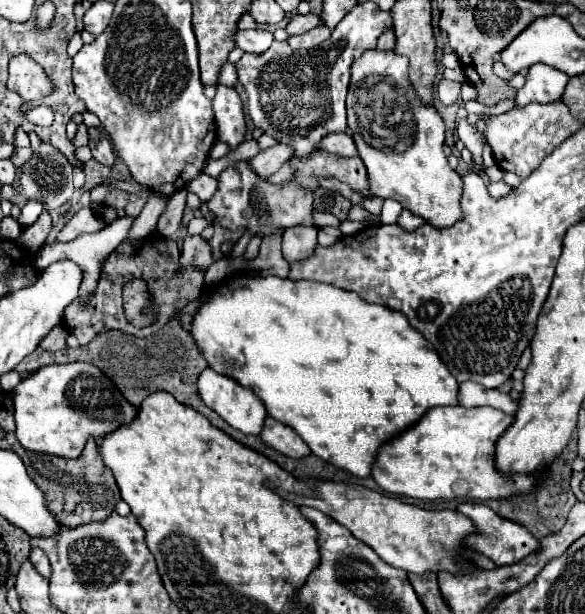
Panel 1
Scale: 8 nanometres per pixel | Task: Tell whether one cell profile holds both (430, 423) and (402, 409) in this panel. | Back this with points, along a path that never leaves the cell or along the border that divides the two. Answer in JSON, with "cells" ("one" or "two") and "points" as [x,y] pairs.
{"cells":"two","points":[[371,476],[372,463],[382,443],[393,439],[403,430],[413,426],[428,409],[458,404]]}

